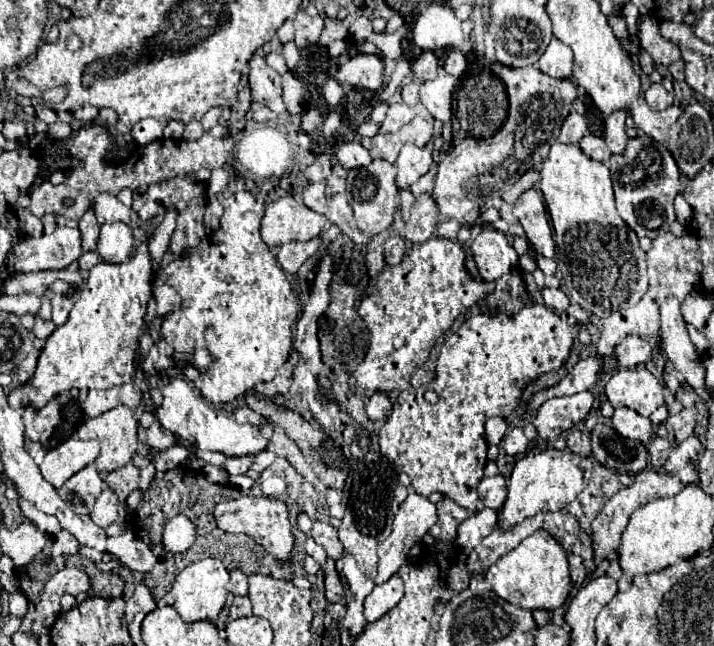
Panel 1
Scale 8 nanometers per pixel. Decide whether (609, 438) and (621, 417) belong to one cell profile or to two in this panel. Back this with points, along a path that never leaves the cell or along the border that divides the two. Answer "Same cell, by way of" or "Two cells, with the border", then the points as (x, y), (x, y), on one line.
Two cells, with the border (608, 419), (611, 425), (616, 429), (616, 432), (620, 433), (620, 436), (624, 436), (624, 438), (630, 438), (630, 440), (637, 440), (647, 445)

